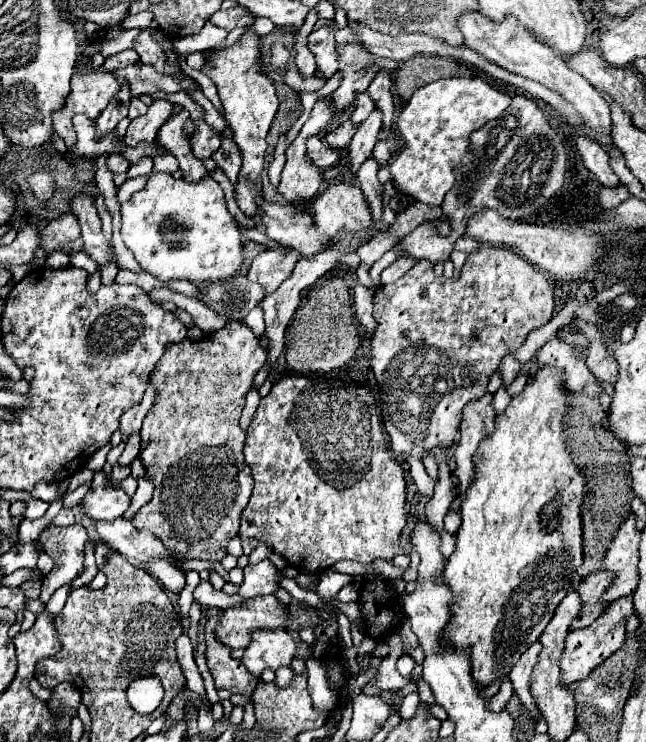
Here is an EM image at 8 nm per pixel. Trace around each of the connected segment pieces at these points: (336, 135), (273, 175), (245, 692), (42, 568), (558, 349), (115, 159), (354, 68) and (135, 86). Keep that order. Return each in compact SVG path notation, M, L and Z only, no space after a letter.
M348 120L342 126L338 126L334 132L330 132L328 136L324 136L324 140L326 140L326 144L330 144L330 148L342 148L342 150L346 150L346 146L352 140L354 132L356 132L356 128Z
M282 136L278 142L278 148L274 152L274 160L268 166L268 178L270 178L270 184L274 188L280 184L280 172L284 168L284 152L286 152L286 144L284 144L284 136Z
M202 606L202 610L208 610L210 620L206 626L206 660L210 666L210 672L214 676L216 688L228 688L232 694L242 694L246 700L252 698L252 692L256 690L260 678L250 676L250 672L246 672L246 668L242 668L240 660L232 660L230 658L230 648L226 648L224 644L220 644L214 636L214 628L220 616L220 608L206 608Z
M38 543L37 546L41 549L37 561L37 568L42 573L42 575L46 575L55 566L55 562L52 560L52 558L50 558L48 554L46 554L40 543Z
M550 340L540 348L536 354L536 360L540 366L554 366L564 372L564 380L568 390L574 392L586 392L590 396L598 396L604 388L594 380L594 376L588 372L584 358L572 352L572 346L560 342L560 340Z
M114 154L114 156L108 156L108 160L106 160L106 166L108 166L108 170L110 170L110 172L126 172L126 170L128 170L124 156L118 156L118 154Z
M336 28L338 72L342 74L340 86L330 94L330 104L336 112L346 112L356 92L366 92L378 72L374 56L358 44L358 34L352 28Z
M140 64L140 66L126 66L122 70L114 70L112 72L114 78L118 80L118 84L128 84L132 96L142 96L142 94L154 94L158 90L164 92L180 92L180 90L190 90L196 86L196 82L188 76L182 76L182 80L174 80L170 76L160 76L154 68L150 68L148 64Z

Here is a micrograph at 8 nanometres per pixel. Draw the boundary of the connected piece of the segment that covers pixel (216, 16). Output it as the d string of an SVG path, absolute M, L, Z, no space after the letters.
M236 6L236 8L230 8L230 10L218 10L212 14L210 22L214 26L220 26L224 30L234 30L234 28L244 28L248 24L254 22L254 16L250 12L246 12L246 8L242 6Z

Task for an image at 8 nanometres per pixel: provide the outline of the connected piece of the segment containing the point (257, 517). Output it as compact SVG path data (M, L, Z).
M342 370L326 376L280 378L270 394L260 400L248 428L244 458L254 478L252 498L242 512L238 532L246 556L264 542L288 564L306 572L318 572L338 560L372 564L374 560L392 562L396 554L402 554L400 534L408 516L404 470L388 446L380 400L366 386L348 382Z

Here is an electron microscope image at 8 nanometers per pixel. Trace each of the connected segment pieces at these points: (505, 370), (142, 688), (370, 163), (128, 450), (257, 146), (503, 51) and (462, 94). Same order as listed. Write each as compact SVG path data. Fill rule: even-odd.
M514 354L506 356L506 358L502 360L502 364L500 364L500 378L502 378L502 384L508 388L508 386L514 382L514 378L516 378L518 372L520 372L520 364L518 364L518 360L514 358Z
M140 678L140 680L134 680L130 684L130 688L126 690L126 695L129 704L137 712L141 714L150 714L160 704L160 698L162 698L162 686L160 686L160 680L158 678ZM137 702L151 702L149 707L141 707Z
M374 158L366 160L362 164L362 168L358 170L358 184L370 204L372 210L372 218L374 224L378 224L378 228L382 228L382 232L388 230L388 226L382 222L382 182L378 180L378 162Z
M139 433L132 434L125 444L125 449L119 457L117 464L130 466L140 452L141 438Z
M248 32L244 38L244 44L236 44L232 48L214 50L208 54L206 64L202 72L214 80L218 86L218 94L224 106L226 122L230 124L234 132L234 140L242 154L242 170L240 170L240 182L236 186L236 200L240 210L246 216L256 216L258 206L254 204L254 186L262 188L260 184L260 170L264 166L264 152L266 152L266 134L270 130L270 124L278 112L278 96L274 88L274 80L268 76L262 64L262 52L258 46L258 36L254 32Z
M468 12L458 18L458 26L464 34L464 44L468 48L476 50L484 58L496 62L498 66L502 66L514 74L540 82L546 88L558 92L564 100L568 100L576 108L576 112L582 116L582 122L588 128L602 132L602 134L612 134L610 106L602 98L602 94L586 78L576 74L556 52L552 52L552 48L548 48L546 44L542 44L534 36L530 36L530 32L526 28L522 28L522 24L518 24L518 20L514 20L514 16L508 16L504 22L498 24L486 16Z
M444 78L418 88L396 120L404 148L390 160L394 184L418 202L440 206L456 182L452 168L472 160L470 134L498 118L508 106L510 96L492 88L482 78Z

